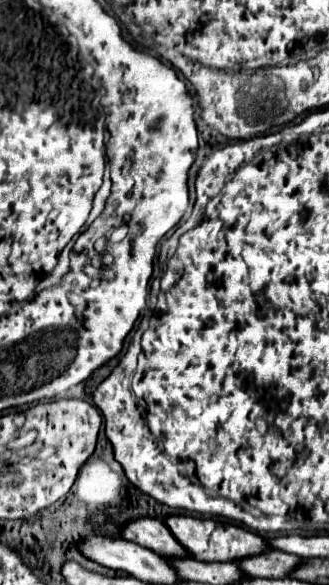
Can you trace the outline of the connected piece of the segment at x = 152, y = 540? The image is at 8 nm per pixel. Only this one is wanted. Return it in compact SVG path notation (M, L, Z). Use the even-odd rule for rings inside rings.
M135 518L121 528L121 536L153 550L159 556L187 556L187 550L175 540L159 518Z

